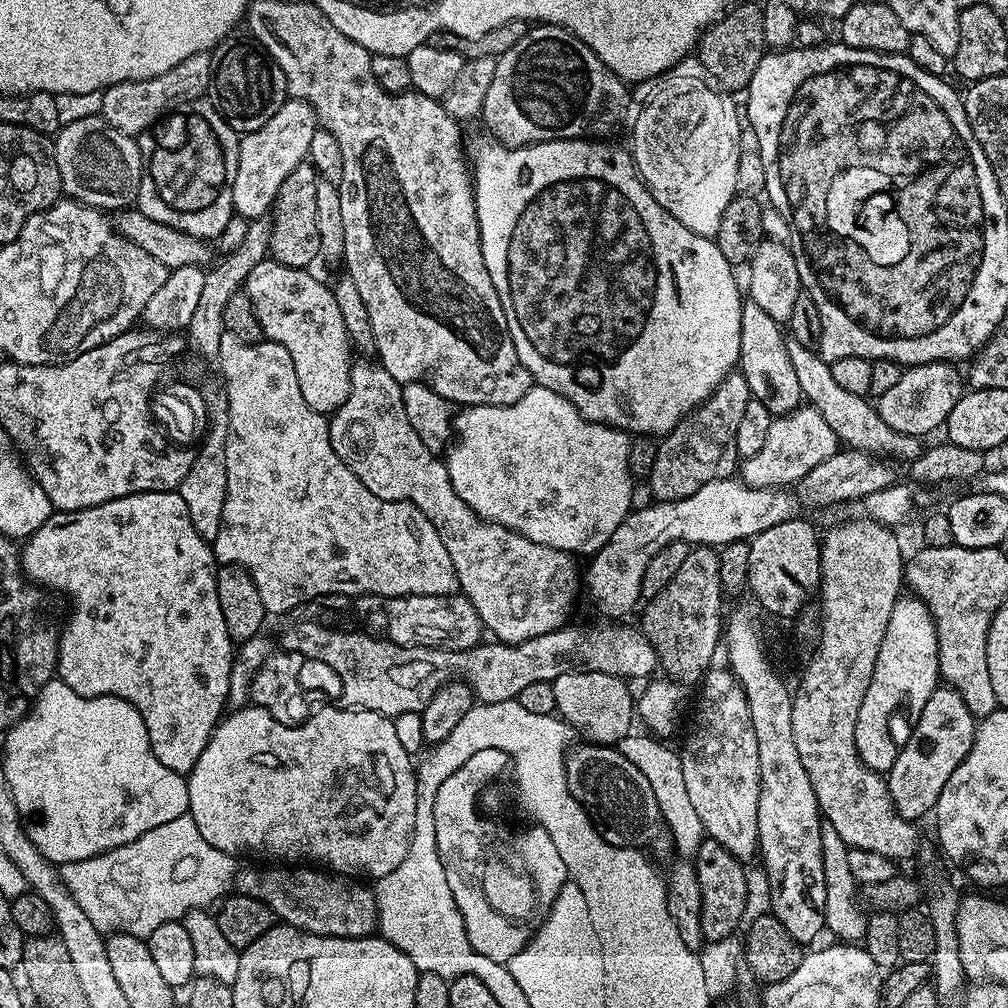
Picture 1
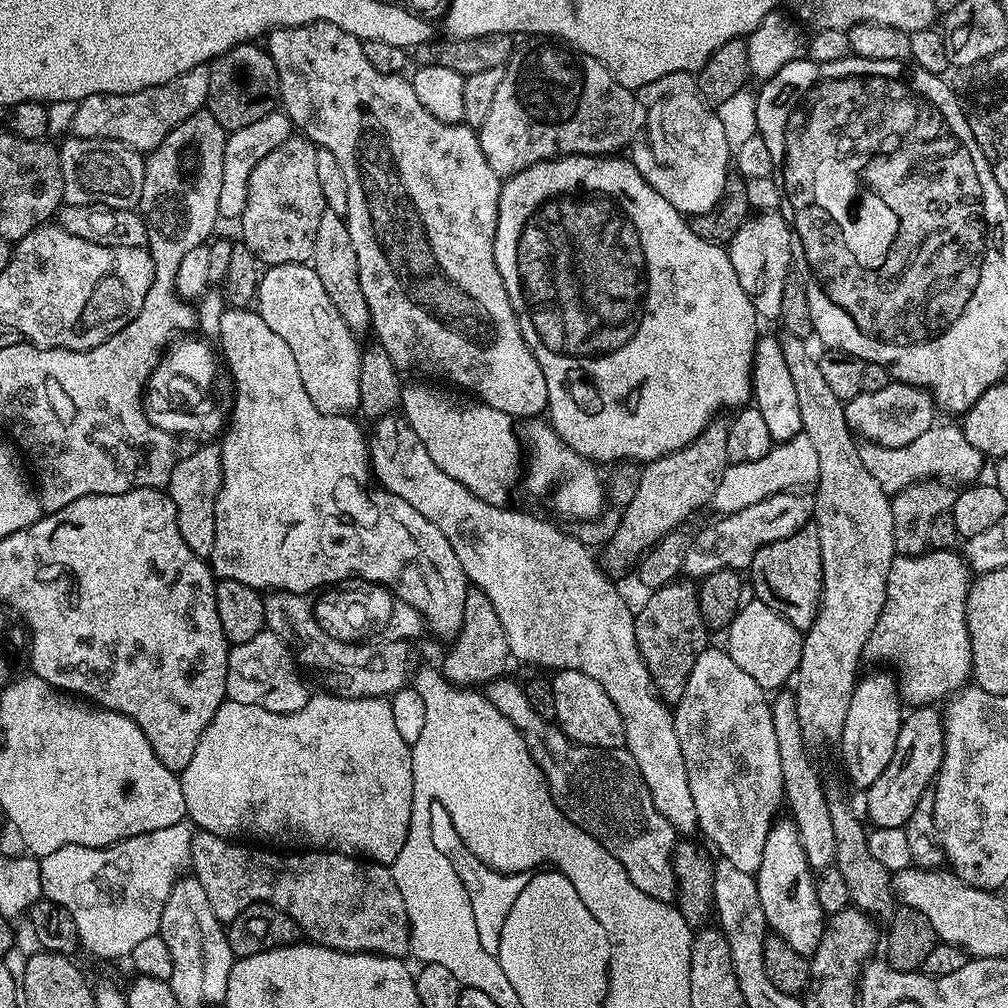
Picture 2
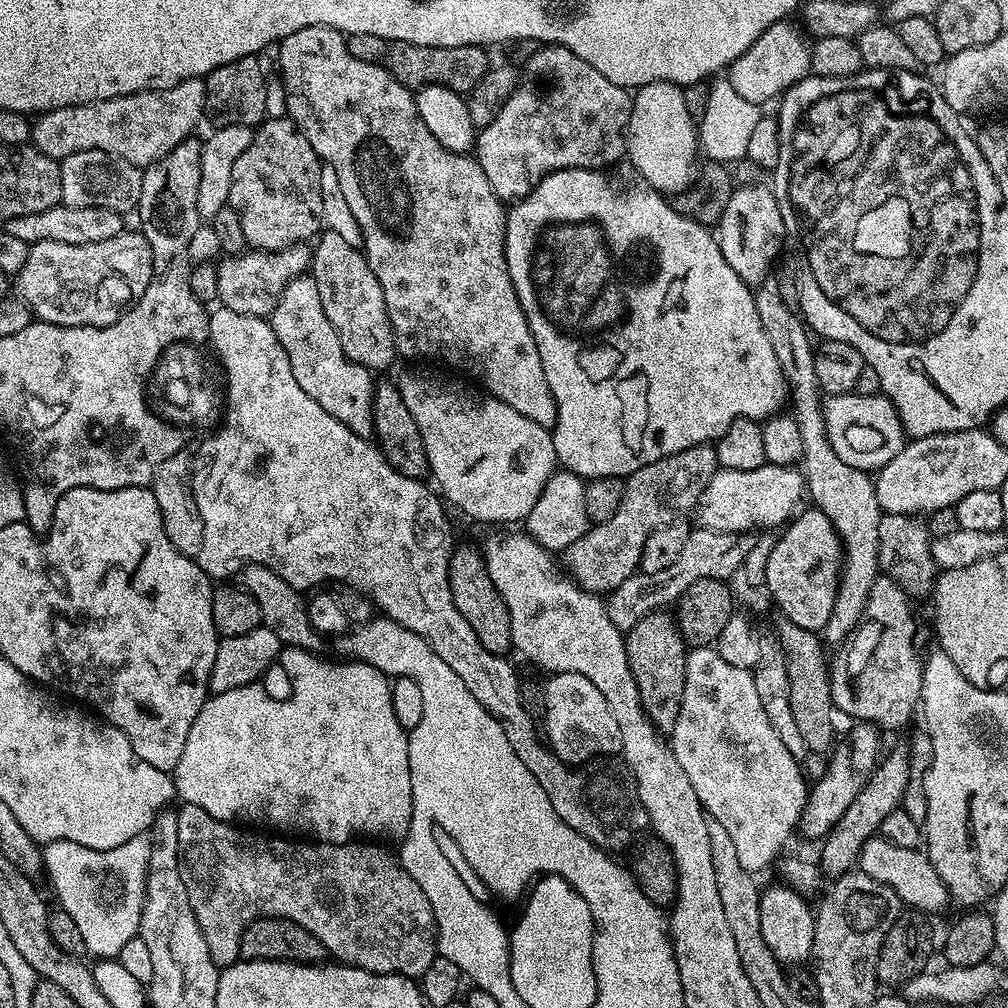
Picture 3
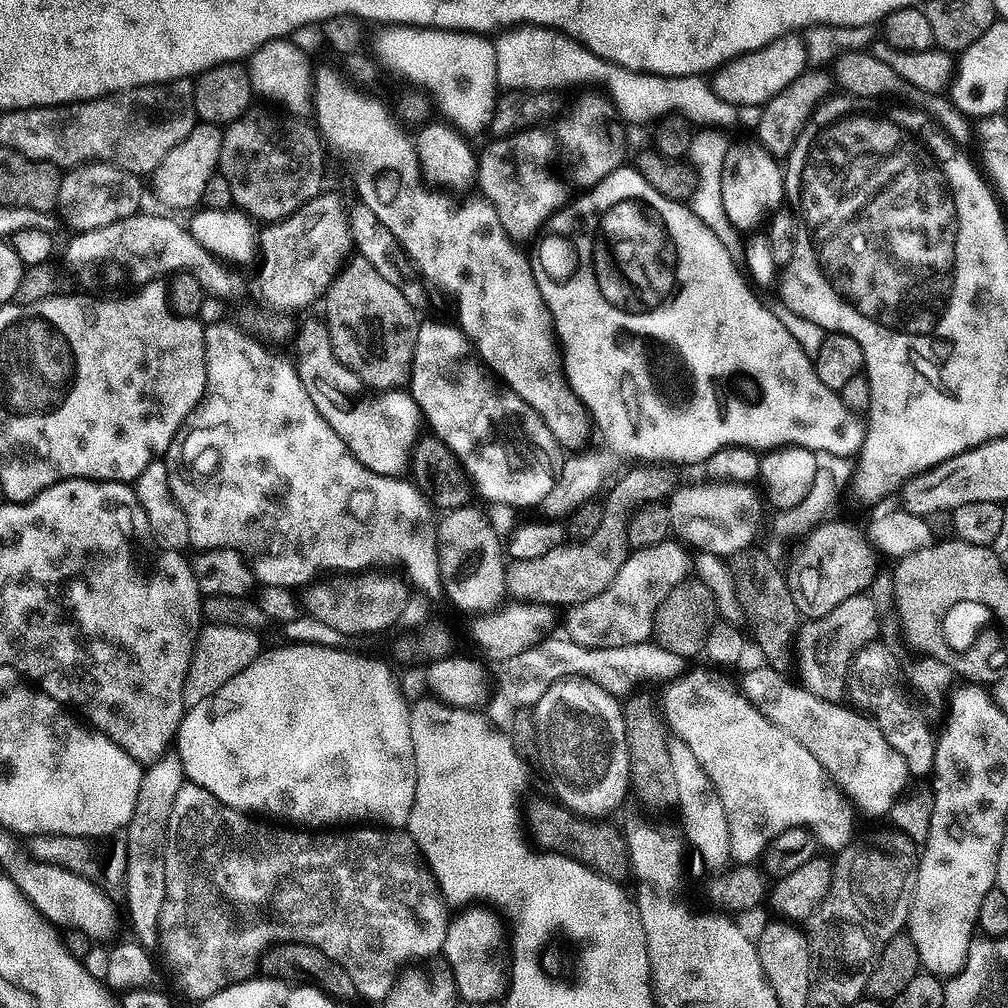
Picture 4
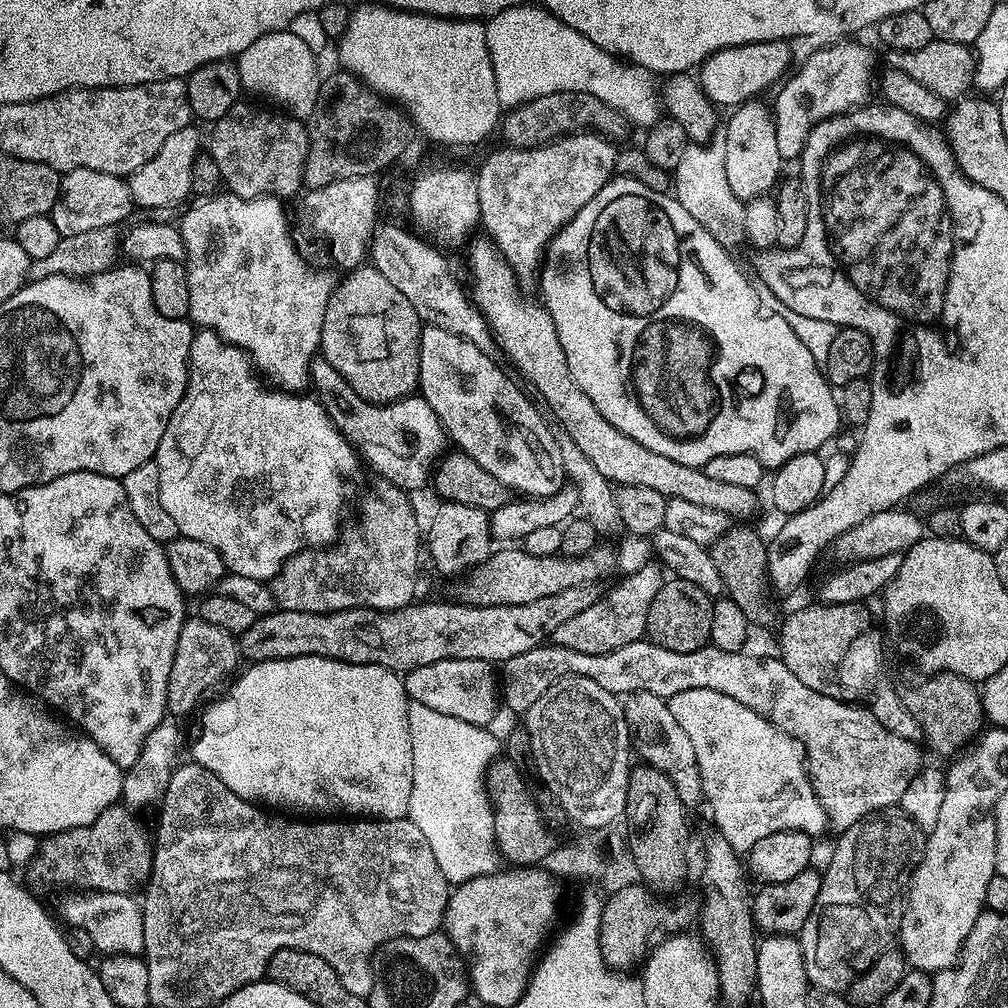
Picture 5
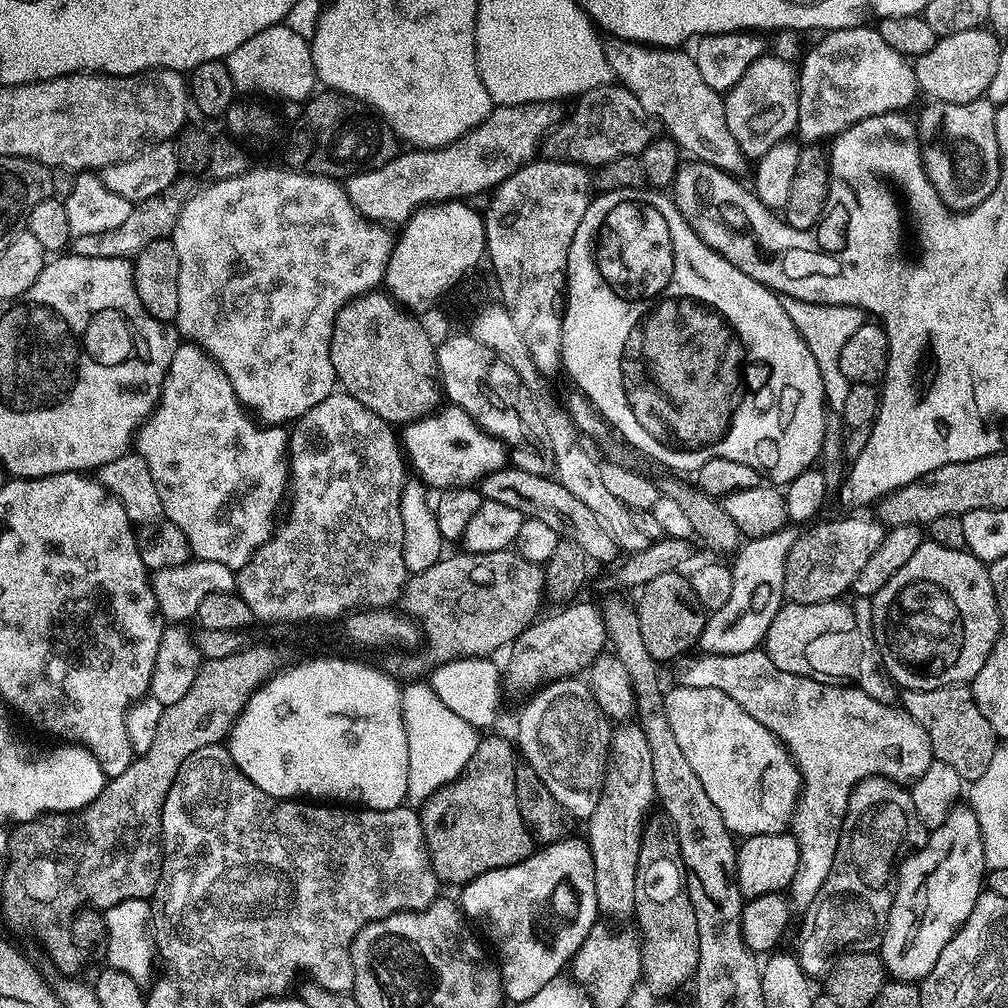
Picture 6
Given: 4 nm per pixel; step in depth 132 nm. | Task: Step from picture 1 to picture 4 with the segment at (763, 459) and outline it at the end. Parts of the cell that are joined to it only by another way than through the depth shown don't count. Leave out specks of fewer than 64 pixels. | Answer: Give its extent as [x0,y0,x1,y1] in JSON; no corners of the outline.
[667,480,765,558]

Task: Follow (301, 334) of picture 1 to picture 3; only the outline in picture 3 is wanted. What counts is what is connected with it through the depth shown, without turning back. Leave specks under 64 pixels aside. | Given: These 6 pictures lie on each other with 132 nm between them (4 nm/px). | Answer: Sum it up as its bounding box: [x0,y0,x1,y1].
[270,275,373,437]

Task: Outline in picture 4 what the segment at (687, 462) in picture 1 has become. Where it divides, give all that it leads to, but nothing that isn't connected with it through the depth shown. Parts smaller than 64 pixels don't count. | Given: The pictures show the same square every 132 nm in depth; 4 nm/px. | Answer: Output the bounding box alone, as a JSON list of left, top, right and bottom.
[507,462,678,606]

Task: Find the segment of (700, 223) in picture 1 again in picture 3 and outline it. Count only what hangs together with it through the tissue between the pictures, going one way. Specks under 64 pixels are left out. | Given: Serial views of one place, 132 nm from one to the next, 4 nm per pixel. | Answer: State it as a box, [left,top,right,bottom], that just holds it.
[626,80,701,194]

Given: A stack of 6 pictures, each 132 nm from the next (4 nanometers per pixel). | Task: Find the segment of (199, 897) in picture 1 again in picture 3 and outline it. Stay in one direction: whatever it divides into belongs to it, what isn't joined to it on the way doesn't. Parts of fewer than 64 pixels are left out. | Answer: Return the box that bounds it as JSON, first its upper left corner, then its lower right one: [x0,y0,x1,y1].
[42,835,152,958]

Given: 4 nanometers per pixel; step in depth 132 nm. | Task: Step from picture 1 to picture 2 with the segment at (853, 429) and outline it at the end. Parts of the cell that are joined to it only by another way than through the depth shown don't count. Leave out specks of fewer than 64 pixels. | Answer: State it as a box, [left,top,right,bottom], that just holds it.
[860,423,986,494]

